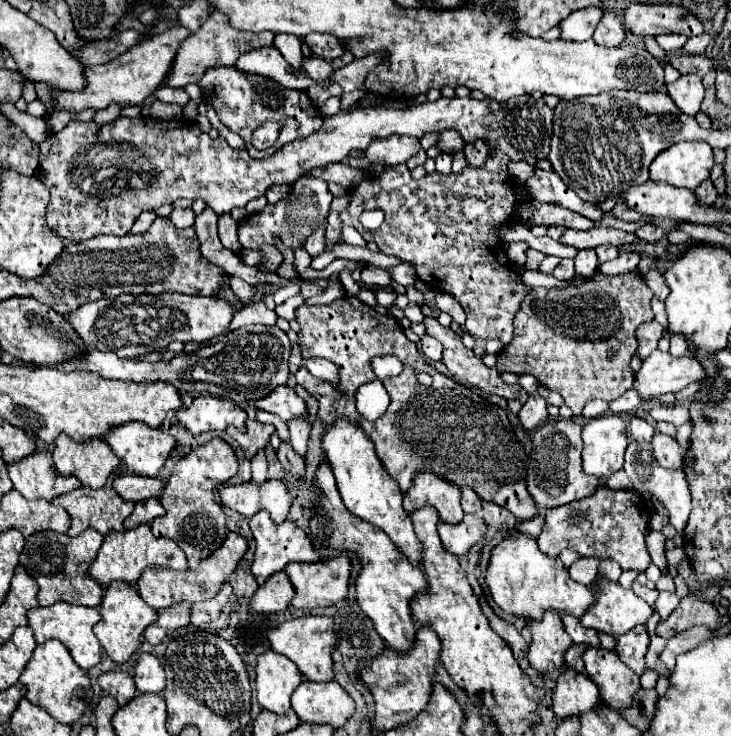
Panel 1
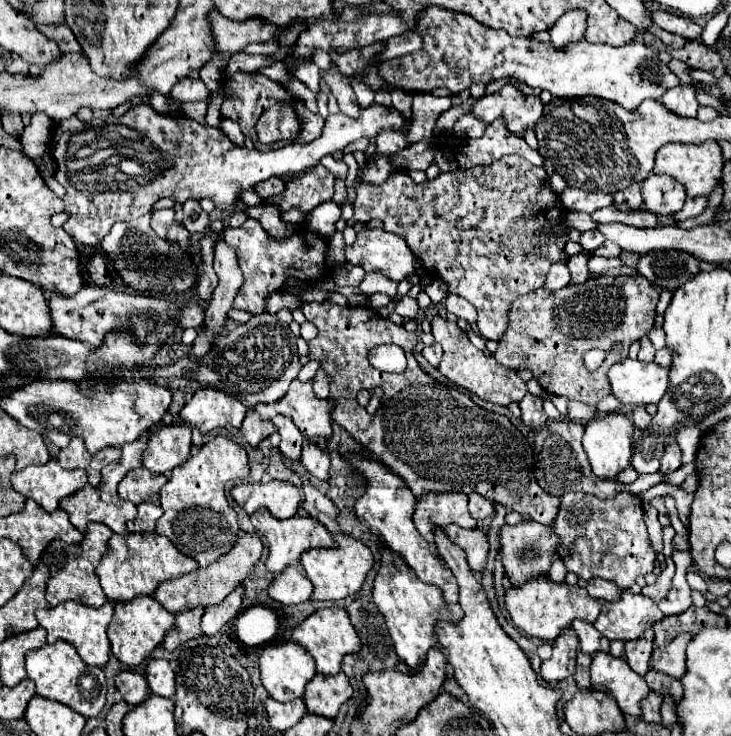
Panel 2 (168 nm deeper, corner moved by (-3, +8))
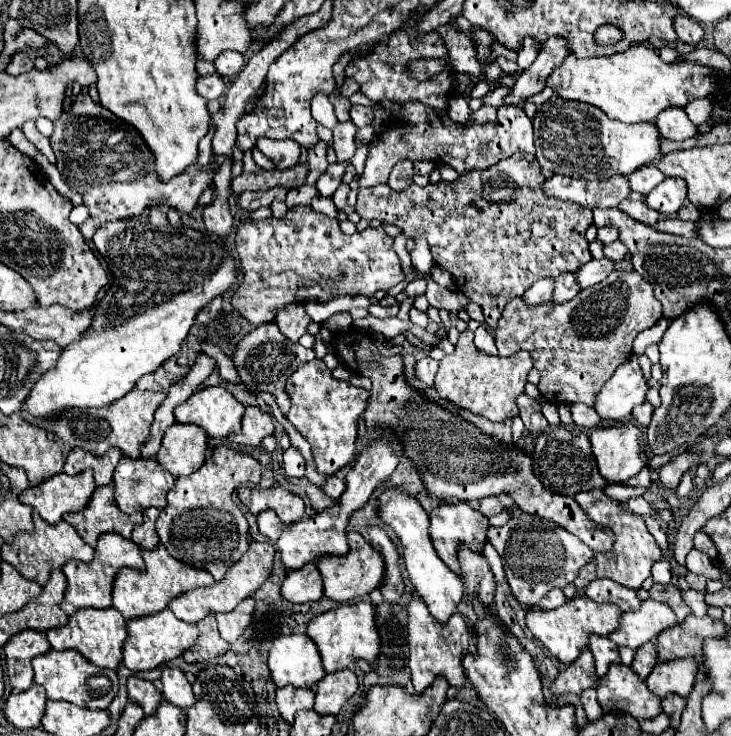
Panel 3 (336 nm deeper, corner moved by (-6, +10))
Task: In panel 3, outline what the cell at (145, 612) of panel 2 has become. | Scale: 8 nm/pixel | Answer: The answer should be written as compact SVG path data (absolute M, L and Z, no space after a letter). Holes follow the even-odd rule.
M169 608L165 612L161 612L161 616L149 616L149 620L133 620L133 624L127 622L127 628L129 628L129 640L125 642L123 664L131 672L153 670L161 664L167 664L167 662L183 656L183 652L191 650L199 638L197 626L177 620Z

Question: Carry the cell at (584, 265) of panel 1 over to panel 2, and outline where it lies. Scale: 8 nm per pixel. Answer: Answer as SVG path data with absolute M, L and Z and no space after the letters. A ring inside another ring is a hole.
M590 254L570 256L568 268L572 274L572 284L582 284L588 280L588 260L590 260Z

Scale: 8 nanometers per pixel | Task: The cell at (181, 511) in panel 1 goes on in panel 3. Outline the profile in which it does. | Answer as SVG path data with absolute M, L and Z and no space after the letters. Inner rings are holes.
M217 446L213 450L211 458L207 458L207 462L197 472L177 478L173 492L169 492L169 496L167 496L169 506L165 510L161 510L161 514L157 518L157 534L161 538L161 544L179 562L183 562L191 568L197 568L197 570L207 570L217 582L223 580L225 572L237 560L241 560L241 556L249 548L249 524L247 524L243 512L239 510L239 506L235 504L233 492L241 484L259 484L259 480L261 480L261 464L253 456L235 452L227 446Z

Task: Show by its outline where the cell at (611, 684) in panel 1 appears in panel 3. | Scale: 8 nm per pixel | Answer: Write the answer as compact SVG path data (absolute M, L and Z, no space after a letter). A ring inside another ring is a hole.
M613 664L613 668L599 678L597 700L603 712L623 712L637 720L651 720L661 714L661 700L657 700L657 696L645 688L645 682L625 664Z

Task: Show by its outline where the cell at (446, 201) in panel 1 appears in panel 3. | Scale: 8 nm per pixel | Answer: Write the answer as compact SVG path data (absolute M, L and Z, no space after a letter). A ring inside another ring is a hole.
M515 152L503 162L487 170L471 170L459 176L455 182L437 182L419 188L411 184L403 192L391 190L387 184L373 188L359 188L357 214L365 220L379 218L383 222L395 224L403 230L407 238L427 238L433 262L453 274L455 286L471 302L477 302L483 308L485 324L493 332L505 304L523 292L541 278L557 278L563 272L577 272L583 264L591 260L589 242L585 238L587 228L593 224L593 212L571 202L557 202L547 198L541 190L545 176L533 154Z

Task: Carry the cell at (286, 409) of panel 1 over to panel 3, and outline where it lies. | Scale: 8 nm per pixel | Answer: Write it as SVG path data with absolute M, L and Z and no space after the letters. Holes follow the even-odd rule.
M319 358L301 364L285 382L285 392L291 400L287 420L311 444L317 472L323 476L335 476L345 466L353 468L359 418L365 412L369 392L349 382L335 380L331 370Z

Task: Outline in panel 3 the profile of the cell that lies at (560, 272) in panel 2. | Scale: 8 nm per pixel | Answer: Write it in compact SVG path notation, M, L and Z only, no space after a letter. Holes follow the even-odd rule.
M537 280L531 288L525 290L523 302L529 306L539 306L551 300L553 294L553 280Z

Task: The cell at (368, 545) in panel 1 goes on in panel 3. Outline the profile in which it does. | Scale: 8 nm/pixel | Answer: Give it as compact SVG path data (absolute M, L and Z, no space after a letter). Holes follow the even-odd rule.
M413 596L411 604L407 606L409 610L409 668L411 668L411 678L415 686L415 694L423 694L425 688L433 684L437 676L445 676L449 686L453 688L463 688L465 686L465 668L461 664L465 654L475 654L475 640L469 640L467 624L461 614L453 614L449 622L437 624L429 610L425 608L425 602L419 596Z

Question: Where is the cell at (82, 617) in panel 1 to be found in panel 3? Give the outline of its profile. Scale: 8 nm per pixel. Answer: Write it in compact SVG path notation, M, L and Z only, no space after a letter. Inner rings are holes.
M85 608L77 614L73 614L73 618L69 620L67 626L53 628L47 632L47 638L49 638L53 650L59 650L59 652L61 650L77 650L91 664L95 664L99 668L111 668L111 670L115 670L123 660L123 644L125 644L127 636L129 636L127 622L121 616L121 612L117 612L115 608L107 608L107 610Z

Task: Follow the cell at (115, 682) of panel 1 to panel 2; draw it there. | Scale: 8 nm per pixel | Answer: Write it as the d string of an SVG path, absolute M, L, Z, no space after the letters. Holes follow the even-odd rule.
M120 670L118 672L118 676L116 676L116 688L118 688L118 692L122 694L122 698L130 706L138 706L150 694L150 690L146 686L146 678L140 672L132 672L132 670Z

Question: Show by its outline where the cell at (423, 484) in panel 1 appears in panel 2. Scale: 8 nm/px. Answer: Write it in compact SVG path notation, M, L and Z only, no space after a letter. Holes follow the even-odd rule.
M426 492L414 504L412 516L420 534L432 542L432 528L458 524L462 528L476 528L478 522L468 512L468 496L462 492Z

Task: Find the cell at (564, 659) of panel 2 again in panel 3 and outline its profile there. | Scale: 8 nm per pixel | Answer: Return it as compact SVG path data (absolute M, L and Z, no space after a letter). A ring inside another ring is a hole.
M589 650L581 652L581 656L569 664L569 668L559 672L559 678L551 686L551 692L555 698L563 694L581 694L585 688L595 688L597 686L597 674L595 674L595 664L593 664L593 654Z

